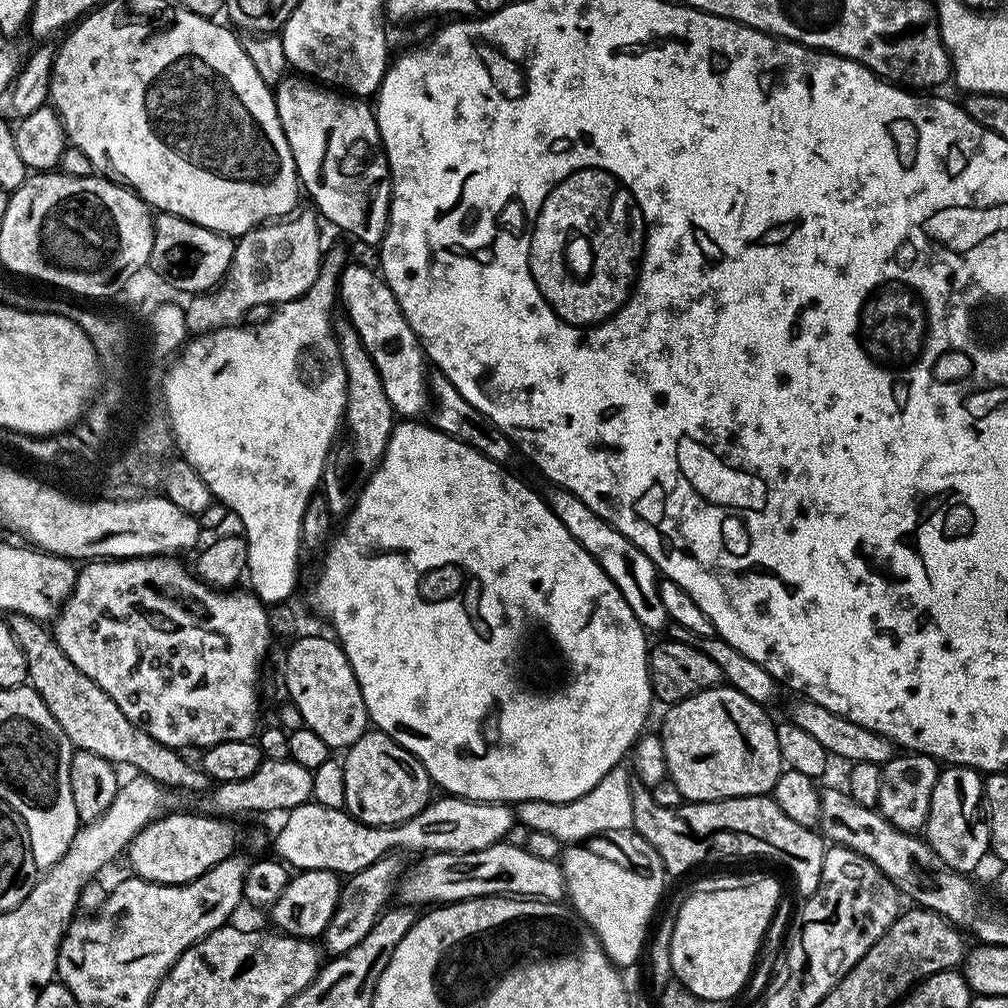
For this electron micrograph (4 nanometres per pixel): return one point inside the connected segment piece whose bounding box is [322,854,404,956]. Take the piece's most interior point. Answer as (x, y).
(362, 899)

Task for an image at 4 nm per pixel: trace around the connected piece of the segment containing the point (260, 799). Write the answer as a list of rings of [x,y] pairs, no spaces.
[[[266,758],[261,762],[258,770],[254,774],[250,774],[250,778],[242,778],[242,782],[217,783],[211,789],[211,796],[212,804],[217,808],[215,811],[220,814],[228,814],[224,812],[280,812],[279,814],[287,814],[292,809],[312,800],[312,772],[306,770],[306,766],[298,766],[298,762],[287,758],[281,758],[281,760]]]

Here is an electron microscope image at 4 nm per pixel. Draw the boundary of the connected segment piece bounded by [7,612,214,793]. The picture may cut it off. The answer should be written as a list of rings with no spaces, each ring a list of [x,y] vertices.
[[[11,613],[7,617],[10,626],[10,634],[18,642],[22,654],[26,658],[28,667],[27,683],[35,690],[42,702],[46,702],[46,710],[54,714],[58,726],[66,734],[73,749],[90,750],[90,754],[98,754],[98,758],[106,758],[111,764],[123,766],[129,764],[141,776],[148,776],[151,780],[157,780],[167,789],[186,788],[190,792],[207,793],[213,787],[214,781],[205,774],[203,768],[184,760],[183,751],[171,748],[165,744],[159,744],[150,734],[118,710],[118,702],[110,698],[58,646],[55,635],[48,632],[43,623],[34,620],[26,614]]]

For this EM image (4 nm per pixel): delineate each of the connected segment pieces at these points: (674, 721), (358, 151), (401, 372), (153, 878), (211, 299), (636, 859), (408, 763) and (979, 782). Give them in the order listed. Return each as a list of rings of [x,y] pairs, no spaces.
[[[730,686],[707,688],[690,698],[671,705],[664,716],[664,725],[658,728],[666,746],[668,774],[682,790],[685,801],[724,800],[732,796],[762,796],[771,793],[780,777],[782,761],[778,750],[776,724],[765,709],[755,704],[746,694]]]
[[[296,74],[281,79],[275,85],[273,96],[301,187],[314,200],[317,213],[326,222],[328,220],[350,234],[356,242],[378,246],[389,224],[392,180],[373,107],[361,97],[346,97],[343,93],[320,87],[315,81]]]
[[[357,262],[349,263],[340,279],[338,300],[344,303],[347,323],[352,324],[362,338],[382,378],[382,390],[386,390],[393,412],[400,418],[419,417],[419,412],[430,404],[430,376],[427,371],[424,373],[426,357],[383,275]]]
[[[169,811],[158,820],[152,820],[135,836],[126,849],[126,857],[132,863],[137,877],[152,884],[185,884],[218,866],[228,856],[237,851],[236,832],[227,824],[227,819],[212,816],[195,816],[192,812]]]
[[[297,211],[291,218],[259,224],[236,240],[232,267],[217,288],[196,294],[187,301],[184,313],[186,326],[193,337],[202,336],[219,328],[239,325],[251,308],[263,304],[279,306],[296,300],[321,279],[320,224],[317,213]]]
[[[620,834],[613,840],[616,841],[606,845],[605,848],[588,848],[592,846],[584,842],[573,843],[565,847],[568,849],[565,850],[564,857],[559,857],[558,863],[564,871],[564,886],[567,899],[569,901],[572,899],[570,901],[572,911],[598,938],[598,942],[604,947],[613,964],[621,970],[627,970],[639,958],[640,951],[643,948],[645,951],[646,941],[650,936],[650,925],[662,904],[660,895],[664,892],[666,873],[658,850],[646,838],[637,834]]]
[[[369,730],[343,753],[346,774],[344,811],[370,826],[401,824],[418,814],[429,803],[434,787],[426,766],[410,750],[379,730]]]
[[[948,766],[936,779],[931,794],[930,814],[924,827],[928,844],[948,868],[970,874],[987,858],[991,849],[987,819],[978,814],[984,802],[984,780],[975,768]]]

